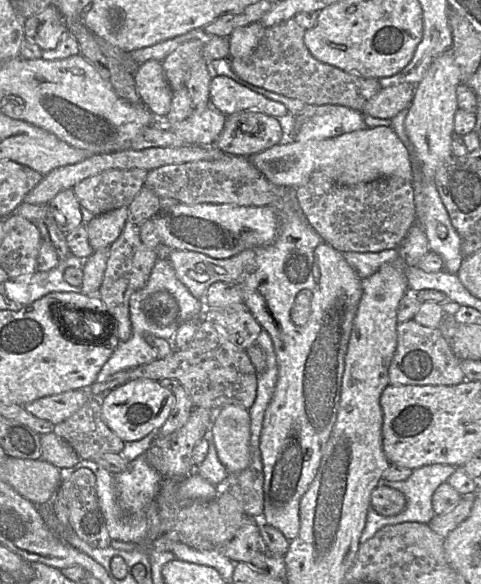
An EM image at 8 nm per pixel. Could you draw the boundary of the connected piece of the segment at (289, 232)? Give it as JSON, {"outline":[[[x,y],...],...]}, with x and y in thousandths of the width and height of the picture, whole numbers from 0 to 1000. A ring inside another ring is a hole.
{"outline":[[[570,318],[570,327],[578,336],[578,342],[570,353],[580,368],[580,394],[574,408],[561,418],[532,425],[511,426],[499,433],[466,443],[447,443],[416,432],[383,428],[383,426],[356,426],[349,433],[347,443],[358,454],[370,478],[391,493],[395,502],[412,514],[424,515],[428,500],[435,490],[449,481],[484,483],[495,486],[505,502],[505,512],[511,524],[518,527],[536,553],[551,563],[563,575],[574,615],[578,623],[578,651],[570,666],[565,683],[551,704],[545,738],[541,745],[541,774],[549,810],[549,863],[545,892],[578,906],[601,925],[609,925],[624,908],[624,856],[632,844],[649,827],[659,805],[665,796],[665,788],[674,765],[688,745],[692,729],[699,723],[703,697],[707,688],[707,675],[711,663],[711,647],[717,634],[717,613],[723,599],[723,587],[730,575],[736,545],[742,536],[746,519],[753,510],[753,478],[744,473],[738,462],[721,450],[713,433],[692,425],[682,418],[638,380],[624,360],[613,353],[613,332],[603,330],[593,320]],[[628,497],[642,497],[647,500],[647,539],[634,557],[617,557],[605,543],[607,526],[617,503]]]}

